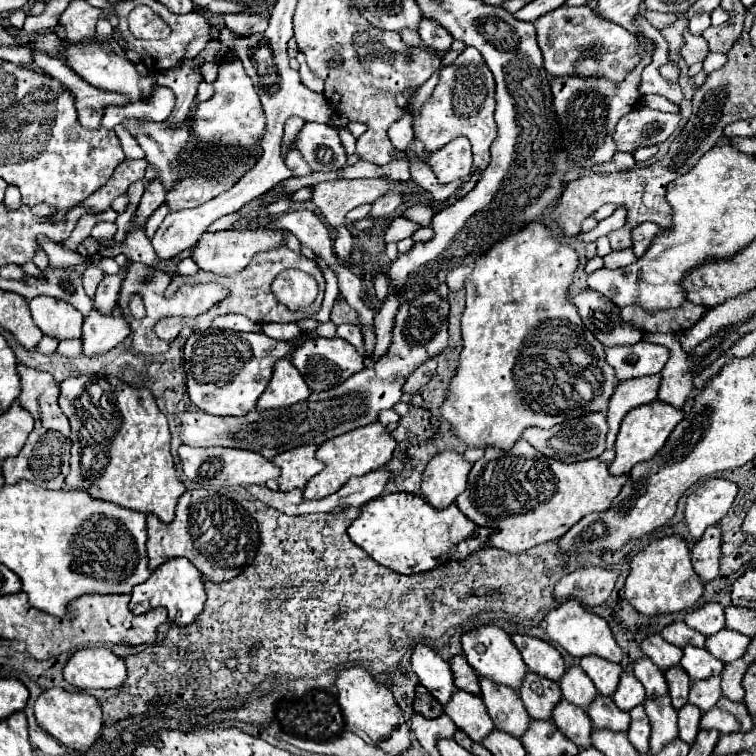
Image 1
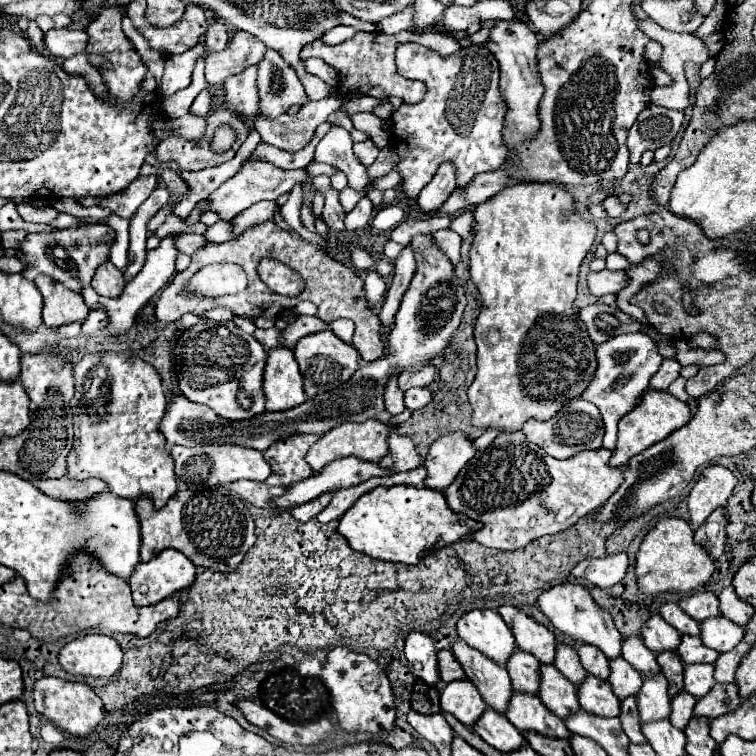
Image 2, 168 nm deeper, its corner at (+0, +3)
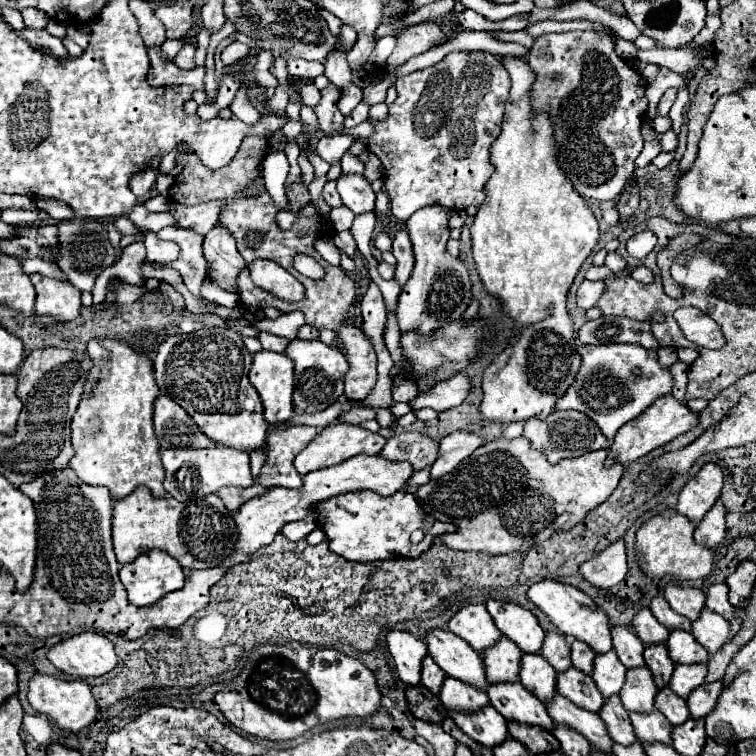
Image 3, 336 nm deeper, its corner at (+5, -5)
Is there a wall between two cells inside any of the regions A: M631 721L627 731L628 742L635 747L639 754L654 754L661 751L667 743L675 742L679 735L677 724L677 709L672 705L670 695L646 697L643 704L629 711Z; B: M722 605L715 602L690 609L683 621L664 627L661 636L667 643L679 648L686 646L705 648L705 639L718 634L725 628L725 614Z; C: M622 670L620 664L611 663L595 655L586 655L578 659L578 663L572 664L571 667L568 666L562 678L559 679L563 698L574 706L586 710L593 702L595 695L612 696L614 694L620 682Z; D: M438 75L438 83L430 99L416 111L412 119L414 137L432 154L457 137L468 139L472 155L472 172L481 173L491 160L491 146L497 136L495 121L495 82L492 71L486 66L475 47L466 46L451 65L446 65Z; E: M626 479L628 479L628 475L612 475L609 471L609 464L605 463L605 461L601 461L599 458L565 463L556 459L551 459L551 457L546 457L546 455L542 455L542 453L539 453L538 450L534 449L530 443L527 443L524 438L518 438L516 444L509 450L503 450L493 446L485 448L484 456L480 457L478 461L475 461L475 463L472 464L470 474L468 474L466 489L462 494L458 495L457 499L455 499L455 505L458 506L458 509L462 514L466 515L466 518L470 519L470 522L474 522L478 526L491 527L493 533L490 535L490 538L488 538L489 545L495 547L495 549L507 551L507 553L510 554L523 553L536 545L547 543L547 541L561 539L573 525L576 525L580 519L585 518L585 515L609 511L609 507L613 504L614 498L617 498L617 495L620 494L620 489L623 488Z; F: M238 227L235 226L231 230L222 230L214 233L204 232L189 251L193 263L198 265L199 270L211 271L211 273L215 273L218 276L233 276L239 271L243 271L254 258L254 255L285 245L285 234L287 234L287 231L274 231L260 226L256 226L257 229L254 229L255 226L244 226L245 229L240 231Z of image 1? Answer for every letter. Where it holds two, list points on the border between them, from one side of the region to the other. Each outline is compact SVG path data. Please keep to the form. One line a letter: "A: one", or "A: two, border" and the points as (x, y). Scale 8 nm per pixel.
A: two, border (643, 704), (643, 709), (650, 725), (649, 753)
B: two, border (683, 621), (695, 629), (706, 636)
C: two, border (578, 663), (594, 685), (598, 694)
D: one
E: one
F: one

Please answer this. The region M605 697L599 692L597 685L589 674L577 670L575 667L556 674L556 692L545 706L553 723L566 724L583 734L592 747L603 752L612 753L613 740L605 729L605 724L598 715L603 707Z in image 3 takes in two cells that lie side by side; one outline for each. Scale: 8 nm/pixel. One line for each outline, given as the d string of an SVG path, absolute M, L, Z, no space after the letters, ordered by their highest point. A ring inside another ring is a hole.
M575 667L557 672L556 691L575 705L593 713L599 713L605 702L605 697L599 692L591 676Z
M555 692L553 698L545 703L547 713L553 723L566 724L583 734L592 747L612 753L613 740L605 729L605 724L598 713L589 712L565 696Z

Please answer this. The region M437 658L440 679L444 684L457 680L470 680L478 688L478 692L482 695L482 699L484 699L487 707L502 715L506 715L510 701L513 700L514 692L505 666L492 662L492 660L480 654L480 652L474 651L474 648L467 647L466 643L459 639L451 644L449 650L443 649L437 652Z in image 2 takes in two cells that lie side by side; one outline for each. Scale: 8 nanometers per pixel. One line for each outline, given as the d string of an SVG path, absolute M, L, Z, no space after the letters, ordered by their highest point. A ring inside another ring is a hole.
M459 639L451 644L450 650L462 666L467 680L478 688L487 707L506 715L514 695L506 667L492 662Z
M443 649L440 650L440 652L437 652L437 658L440 679L444 684L457 680L467 679L462 666L460 666L458 660L456 660L456 657L454 656L454 654L452 654L452 651L450 649Z

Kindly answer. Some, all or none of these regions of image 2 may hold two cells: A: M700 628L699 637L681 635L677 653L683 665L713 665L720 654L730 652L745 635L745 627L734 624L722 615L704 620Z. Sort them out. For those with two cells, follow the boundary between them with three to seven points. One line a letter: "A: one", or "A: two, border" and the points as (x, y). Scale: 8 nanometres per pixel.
A: two, border (699, 637), (706, 645), (719, 654)

